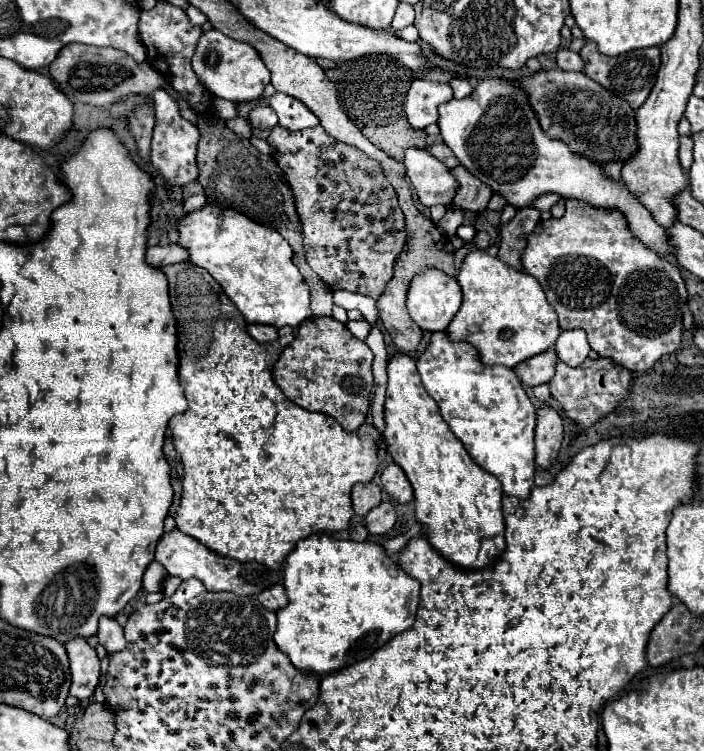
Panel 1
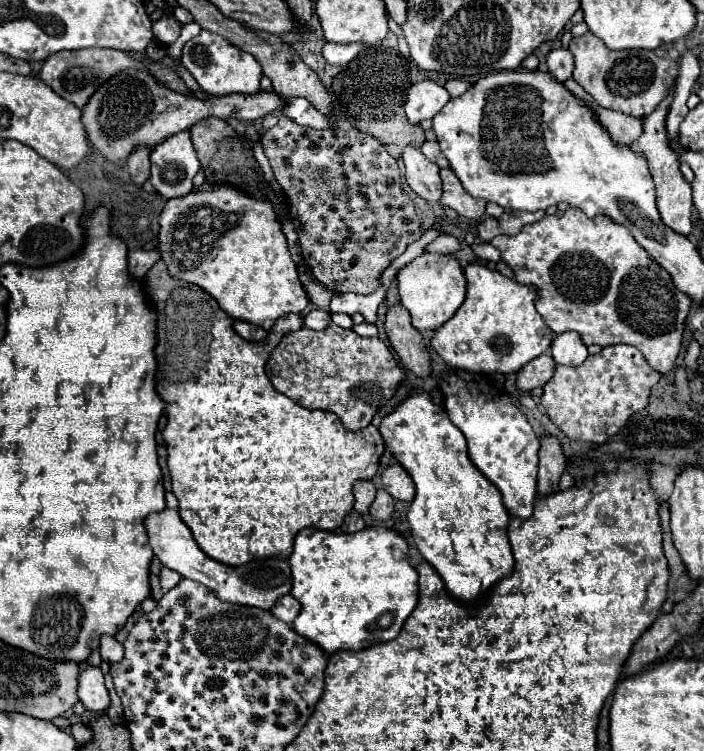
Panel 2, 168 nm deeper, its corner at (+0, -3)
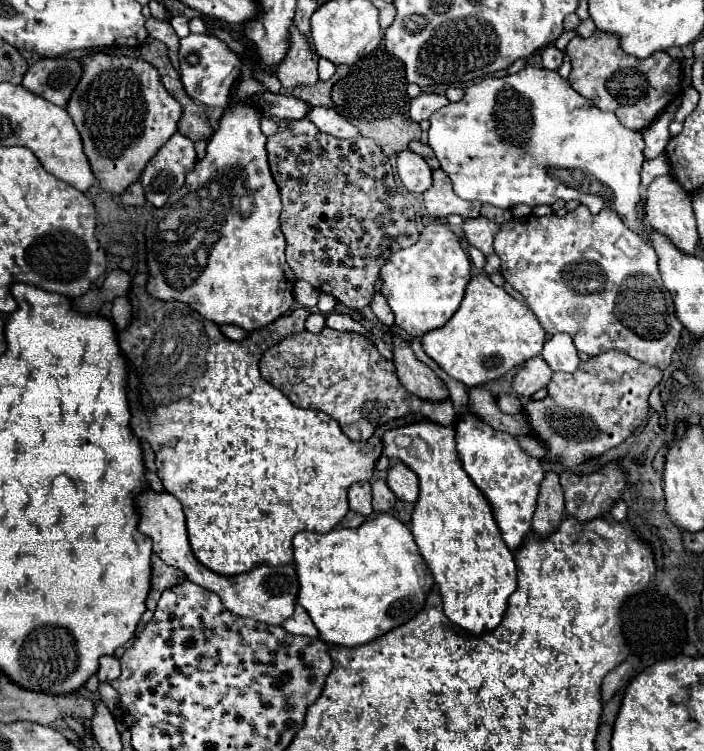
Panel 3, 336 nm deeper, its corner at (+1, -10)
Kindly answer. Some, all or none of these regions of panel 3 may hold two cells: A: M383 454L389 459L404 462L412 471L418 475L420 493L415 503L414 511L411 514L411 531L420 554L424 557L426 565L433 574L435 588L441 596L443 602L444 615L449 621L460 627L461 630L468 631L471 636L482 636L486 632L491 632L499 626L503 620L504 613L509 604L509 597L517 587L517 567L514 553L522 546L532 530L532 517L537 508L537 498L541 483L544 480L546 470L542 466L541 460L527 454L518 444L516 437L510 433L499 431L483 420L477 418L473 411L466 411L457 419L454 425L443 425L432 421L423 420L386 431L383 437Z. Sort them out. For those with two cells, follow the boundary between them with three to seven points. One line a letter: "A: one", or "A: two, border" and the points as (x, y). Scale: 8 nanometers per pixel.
A: two, border (454, 425), (455, 449), (461, 467), (489, 504), (503, 542), (513, 553)

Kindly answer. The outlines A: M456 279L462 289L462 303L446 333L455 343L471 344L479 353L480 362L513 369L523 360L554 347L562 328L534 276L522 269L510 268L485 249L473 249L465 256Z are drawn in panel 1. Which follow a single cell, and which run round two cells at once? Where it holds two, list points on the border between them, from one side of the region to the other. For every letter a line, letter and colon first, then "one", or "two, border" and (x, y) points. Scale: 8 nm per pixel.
A: one

